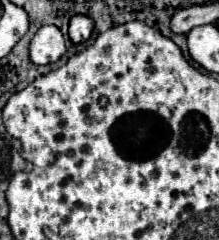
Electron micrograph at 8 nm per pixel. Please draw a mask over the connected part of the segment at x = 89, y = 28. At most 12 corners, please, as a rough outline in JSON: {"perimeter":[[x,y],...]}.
{"perimeter":[[88,16],[70,20],[68,36],[74,44],[86,42],[94,32]]}

